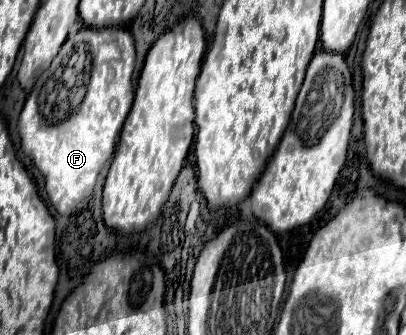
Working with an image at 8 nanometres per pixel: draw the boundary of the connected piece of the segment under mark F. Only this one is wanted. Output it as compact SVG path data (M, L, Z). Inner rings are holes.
M84 27L76 35L66 39L66 43L62 45L60 53L54 57L50 67L60 67L60 63L68 59L68 51L72 51L76 43L88 43L88 47L92 47L92 59L96 59L96 63L92 63L92 83L88 83L88 95L84 95L84 103L80 103L80 111L76 111L76 115L72 115L68 123L60 123L60 127L44 127L44 123L40 123L40 111L36 111L36 91L30 91L18 121L22 149L28 157L32 157L34 165L44 175L48 199L58 213L76 211L78 207L72 207L72 205L92 195L96 177L104 167L104 163L112 157L122 123L134 101L132 71L134 71L136 53L134 53L132 35L120 27L114 27L114 29ZM110 41L116 41L120 49L118 61L98 57L100 45Z

